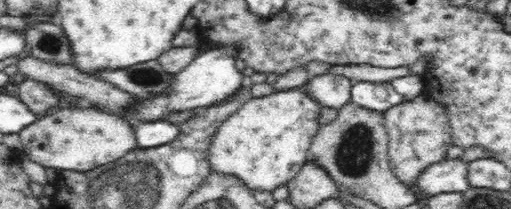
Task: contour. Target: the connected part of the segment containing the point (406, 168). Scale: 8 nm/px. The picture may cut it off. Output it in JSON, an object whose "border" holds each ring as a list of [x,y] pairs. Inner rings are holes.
{"border":[[[418,95],[412,100],[387,108],[384,113],[385,127],[388,135],[388,161],[396,178],[408,187],[416,187],[418,176],[426,169],[445,162],[452,143],[452,127],[450,127],[448,111],[428,99]]]}

